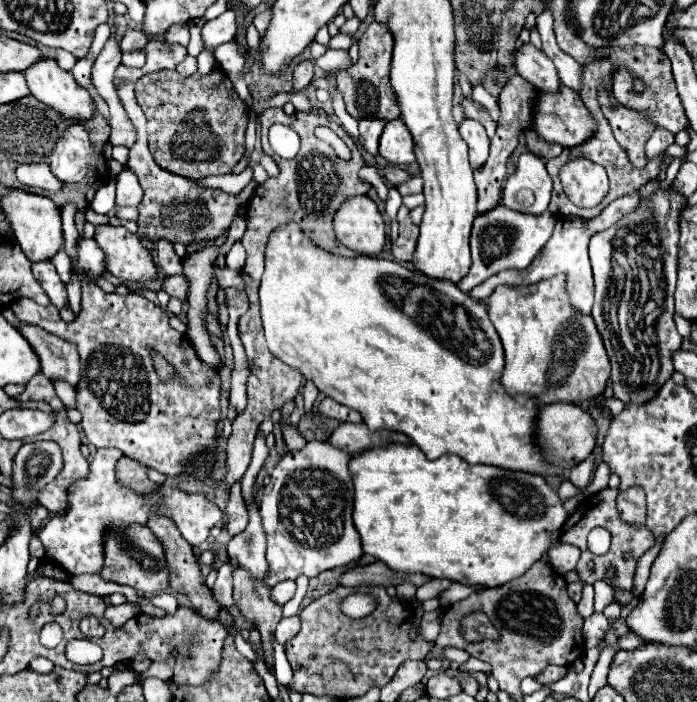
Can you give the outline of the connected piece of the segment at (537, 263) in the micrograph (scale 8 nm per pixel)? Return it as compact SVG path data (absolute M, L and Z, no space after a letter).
M630 192L630 196L620 196L618 200L610 202L596 218L588 220L586 224L584 224L584 220L580 216L560 216L552 238L546 242L546 248L542 248L542 252L538 254L538 260L534 260L534 264L530 264L530 268L526 268L526 272L498 272L498 276L490 276L490 280L486 280L480 286L476 286L470 294L474 298L478 298L478 300L484 300L494 292L494 288L498 284L510 284L510 286L536 284L536 282L540 282L544 278L550 278L550 276L560 274L560 272L566 272L566 276L568 276L568 296L570 296L572 304L578 310L590 314L592 300L594 300L594 280L592 280L592 268L590 268L590 260L588 260L588 242L596 232L610 228L622 216L630 214L636 208L638 200L640 200L640 192Z

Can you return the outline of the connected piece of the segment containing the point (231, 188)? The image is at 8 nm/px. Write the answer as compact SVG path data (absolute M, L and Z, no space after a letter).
M246 166L242 174L224 174L224 176L210 176L200 180L198 184L204 184L208 188L220 188L228 194L240 194L252 180L252 168Z

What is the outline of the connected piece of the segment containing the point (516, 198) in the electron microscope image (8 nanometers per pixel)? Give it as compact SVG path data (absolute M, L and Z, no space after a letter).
M532 152L518 158L514 174L508 176L502 190L502 204L522 214L542 214L548 208L552 180L544 162Z

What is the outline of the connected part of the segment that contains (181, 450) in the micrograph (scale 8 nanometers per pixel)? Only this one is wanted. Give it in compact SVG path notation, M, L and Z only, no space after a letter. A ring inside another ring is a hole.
M78 272L78 276L80 276L80 284L82 284L82 312L78 314L78 318L76 318L74 322L66 324L66 322L60 318L58 308L54 308L52 304L50 304L50 306L38 306L38 304L36 304L34 300L30 300L30 298L20 298L20 300L16 300L16 302L12 304L12 310L14 310L14 314L18 316L20 322L26 322L26 324L32 324L32 326L40 326L42 330L48 330L48 332L54 334L54 336L58 336L58 338L62 338L62 340L66 340L66 342L76 344L76 348L78 348L78 352L80 352L80 364L82 364L82 380L80 380L80 384L78 384L78 388L76 388L76 398L78 398L78 410L82 412L82 422L80 422L80 426L84 428L86 438L90 440L90 444L94 444L96 448L118 448L118 450L124 452L124 456L134 458L134 460L138 460L138 462L142 462L144 466L154 468L154 470L158 470L158 472L162 472L162 474L166 474L166 476L178 476L178 474L184 474L184 472L188 472L188 470L194 472L194 470L198 468L196 462L202 464L206 470L212 470L212 468L214 468L214 456L212 456L212 452L216 450L216 428L218 428L218 420L220 420L220 376L216 374L216 370L212 370L210 366L202 364L202 360L198 360L198 354L194 352L194 348L192 348L192 344L188 342L188 338L186 338L184 334L180 334L180 332L176 332L176 330L170 328L166 310L162 310L160 306L156 306L154 302L150 302L148 298L144 298L144 296L140 296L140 294L136 294L136 292L130 292L128 296L106 294L98 284L94 284L92 280L86 278L86 272ZM152 350L162 352L166 360L174 362L174 368L178 370L178 378L176 378L176 380L172 380L172 382L162 382L162 380L156 376L154 366L152 366L152 360L150 360L150 352L152 352Z

